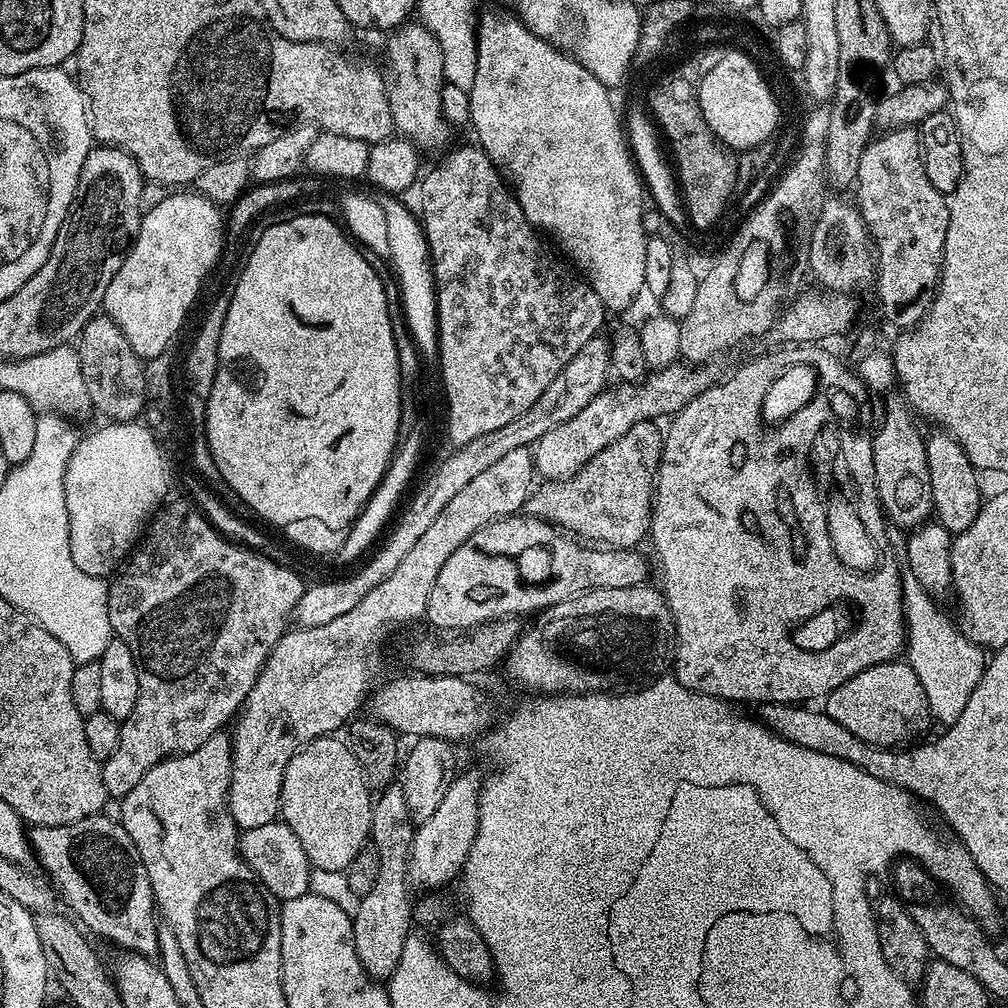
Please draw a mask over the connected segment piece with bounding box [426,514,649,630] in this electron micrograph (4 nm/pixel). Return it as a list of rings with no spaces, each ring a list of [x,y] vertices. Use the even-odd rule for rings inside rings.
[[[501,516],[479,528],[465,544],[454,550],[454,554],[450,554],[450,558],[446,558],[428,599],[426,620],[436,630],[471,630],[487,624],[489,620],[500,620],[503,616],[520,618],[523,612],[551,609],[562,598],[587,592],[590,588],[625,588],[649,579],[648,564],[640,550],[607,546],[583,548],[580,543],[579,539],[565,534],[557,525],[539,520],[537,516]]]

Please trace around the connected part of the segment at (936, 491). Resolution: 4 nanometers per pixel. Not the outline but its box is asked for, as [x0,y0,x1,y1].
[926,430,982,534]

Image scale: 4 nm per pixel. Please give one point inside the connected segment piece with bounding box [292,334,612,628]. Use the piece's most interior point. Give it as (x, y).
(574, 387)

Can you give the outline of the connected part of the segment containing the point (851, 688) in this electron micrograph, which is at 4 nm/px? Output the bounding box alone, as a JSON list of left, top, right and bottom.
[822,662,934,750]

